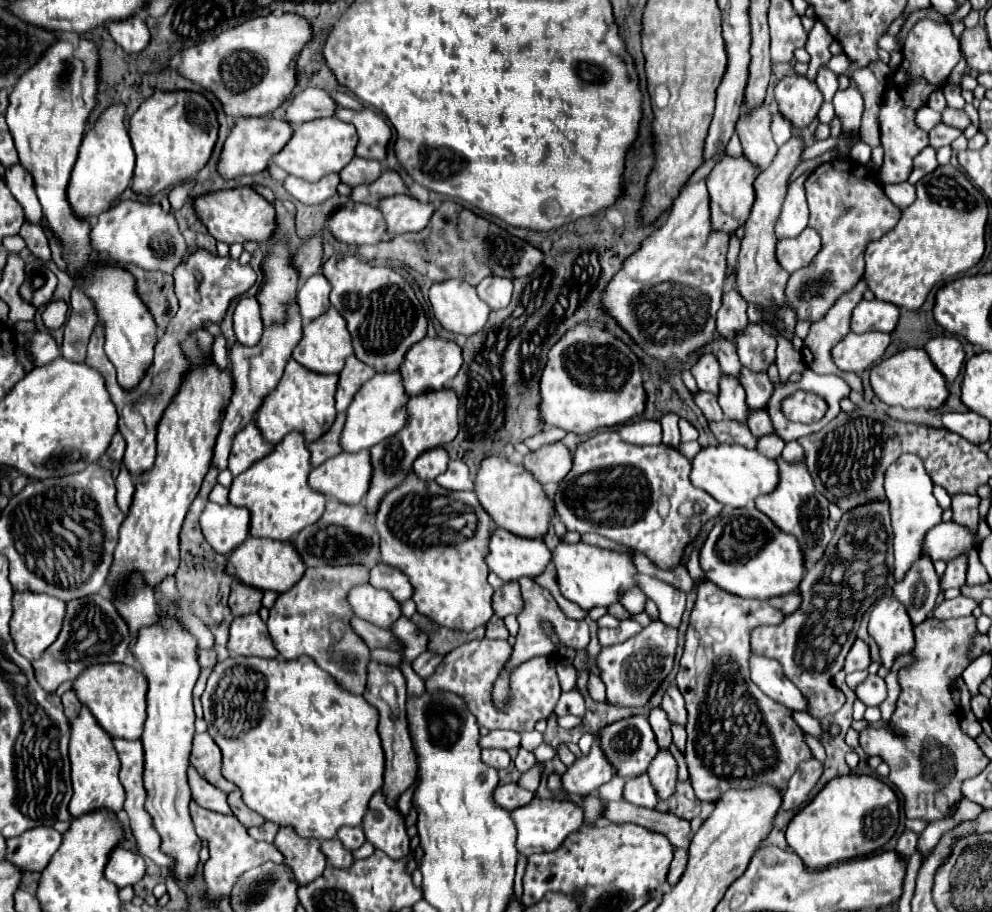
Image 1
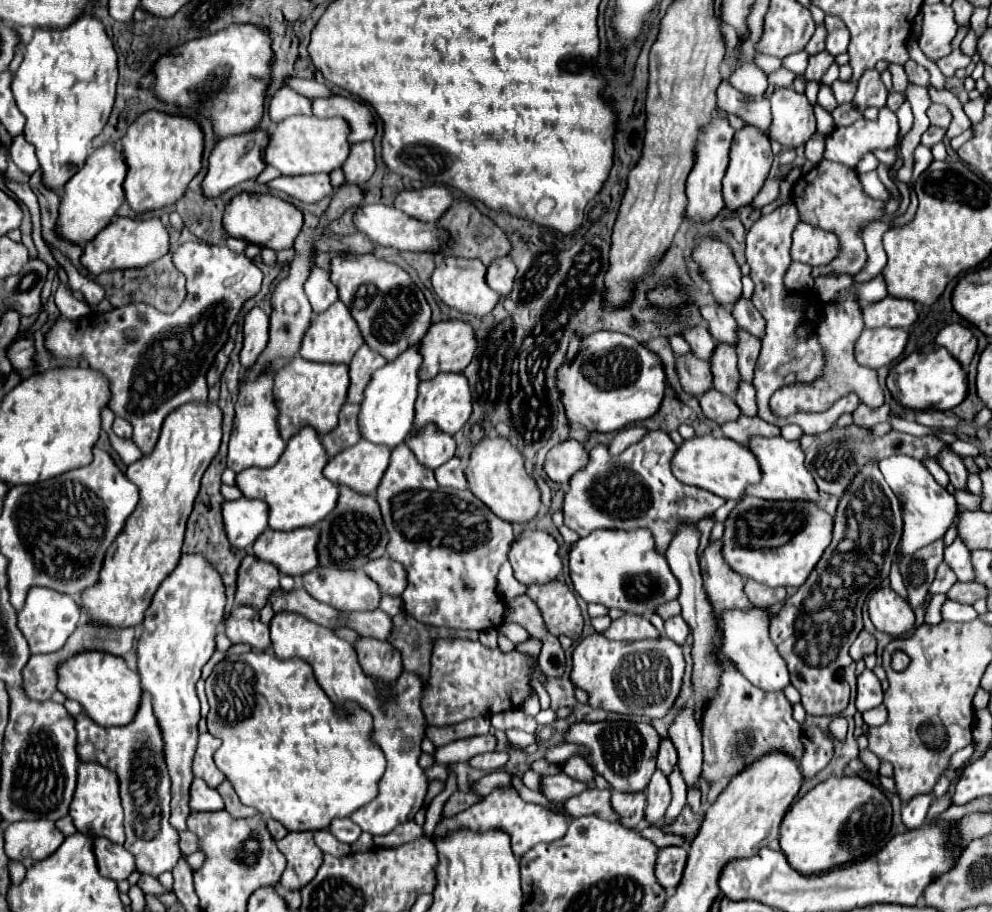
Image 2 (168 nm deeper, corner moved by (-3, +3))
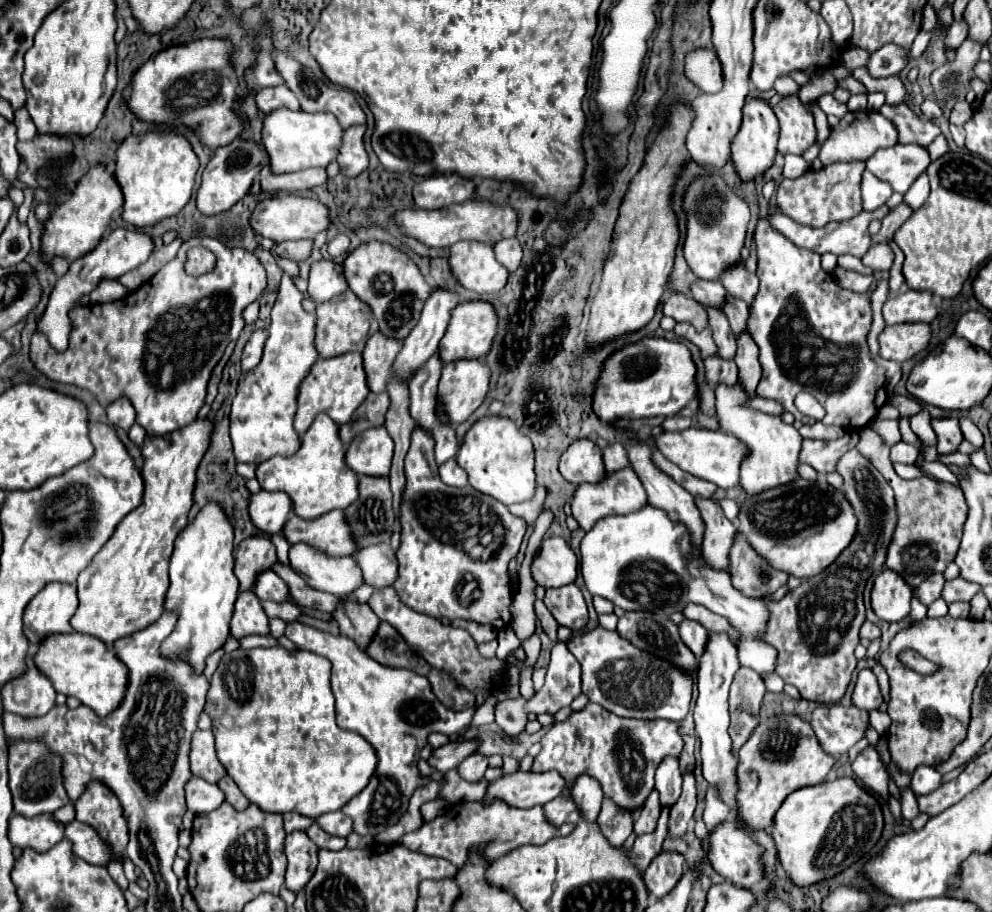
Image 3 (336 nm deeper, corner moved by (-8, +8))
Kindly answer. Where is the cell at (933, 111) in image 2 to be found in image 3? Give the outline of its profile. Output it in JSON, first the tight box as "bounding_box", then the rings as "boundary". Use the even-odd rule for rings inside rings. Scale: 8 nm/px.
{"bounding_box":[922,100,942,120],"boundary":[[[924,100],[924,104],[922,104],[922,114],[926,116],[926,118],[932,118],[932,120],[936,120],[936,118],[942,118],[942,108],[938,106],[938,102],[934,102],[934,100]]]}

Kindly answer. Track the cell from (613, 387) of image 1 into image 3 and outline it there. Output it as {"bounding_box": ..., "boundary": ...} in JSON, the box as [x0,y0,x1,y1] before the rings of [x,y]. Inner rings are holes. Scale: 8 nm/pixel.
{"bounding_box":[592,338,696,424],"boundary":[[[644,338],[636,344],[622,346],[602,364],[600,376],[594,384],[592,410],[608,424],[634,418],[674,416],[688,400],[696,398],[694,382],[696,366],[684,344],[664,338]]]}

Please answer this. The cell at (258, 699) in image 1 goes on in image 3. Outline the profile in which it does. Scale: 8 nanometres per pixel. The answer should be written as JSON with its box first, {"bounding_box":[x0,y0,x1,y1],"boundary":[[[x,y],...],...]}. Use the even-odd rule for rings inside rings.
{"bounding_box":[204,646,378,820],"boundary":[[[274,646],[274,648],[252,648],[252,650],[238,648],[232,654],[224,654],[220,664],[218,664],[218,668],[216,668],[216,672],[214,672],[214,676],[212,676],[204,712],[212,718],[212,732],[216,736],[218,760],[224,764],[228,776],[238,784],[242,794],[250,802],[254,802],[262,810],[266,810],[266,812],[278,812],[278,814],[298,812],[298,814],[314,818],[314,820],[318,816],[326,814],[326,812],[336,812],[368,786],[368,782],[374,776],[376,766],[378,766],[376,750],[364,738],[360,738],[360,734],[346,732],[346,730],[336,726],[336,720],[334,720],[334,696],[330,692],[330,662],[326,658],[310,654],[310,652],[302,652],[302,650],[292,650],[290,652],[290,650]]]}

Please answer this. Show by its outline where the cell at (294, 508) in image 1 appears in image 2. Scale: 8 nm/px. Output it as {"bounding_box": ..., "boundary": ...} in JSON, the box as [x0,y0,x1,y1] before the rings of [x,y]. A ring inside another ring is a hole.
{"bounding_box":[237,427,339,531],"boundary":[[[303,427],[287,443],[287,451],[269,469],[249,467],[237,475],[237,487],[249,499],[263,499],[269,503],[269,527],[277,531],[291,531],[311,527],[329,515],[339,499],[339,487],[323,475],[329,457],[313,427]]]}

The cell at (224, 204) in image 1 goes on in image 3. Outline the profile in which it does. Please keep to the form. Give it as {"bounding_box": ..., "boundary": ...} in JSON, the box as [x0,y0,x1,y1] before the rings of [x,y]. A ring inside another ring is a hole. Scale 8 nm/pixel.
{"bounding_box":[250,194,330,244],"boundary":[[[276,194],[272,198],[262,200],[252,216],[250,216],[250,226],[252,230],[262,236],[262,238],[270,238],[274,244],[286,242],[286,240],[304,240],[304,238],[314,238],[320,230],[328,228],[330,220],[328,220],[328,210],[322,202],[312,200],[312,198],[302,198],[302,196],[294,196],[294,194]]]}

